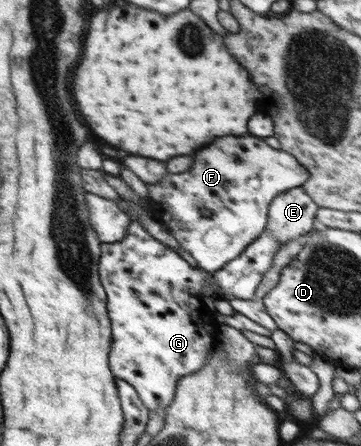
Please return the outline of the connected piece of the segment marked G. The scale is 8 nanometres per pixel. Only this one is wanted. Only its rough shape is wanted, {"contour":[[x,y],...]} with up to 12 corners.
{"contour":[[139,219],[101,244],[111,372],[149,412],[220,338],[223,289]]}

